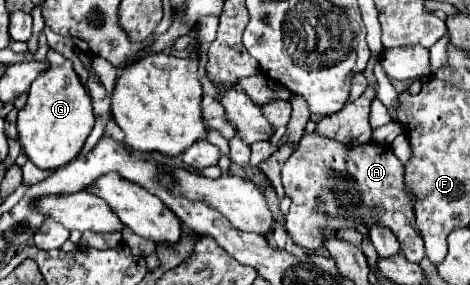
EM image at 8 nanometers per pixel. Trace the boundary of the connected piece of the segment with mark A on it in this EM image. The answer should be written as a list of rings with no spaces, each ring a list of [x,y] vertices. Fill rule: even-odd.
[[[311,131],[303,135],[299,141],[297,151],[287,159],[281,171],[283,187],[287,197],[291,197],[291,209],[285,217],[289,239],[295,245],[301,245],[307,251],[319,251],[325,241],[327,231],[339,231],[339,229],[357,229],[357,227],[373,227],[375,223],[385,225],[391,229],[391,233],[399,239],[401,251],[405,257],[413,263],[419,263],[425,257],[425,245],[419,229],[415,227],[415,195],[411,195],[403,183],[405,179],[405,167],[403,163],[393,155],[391,147],[381,145],[377,141],[369,143],[341,143],[335,139],[329,139],[325,135],[319,135],[317,131]]]

